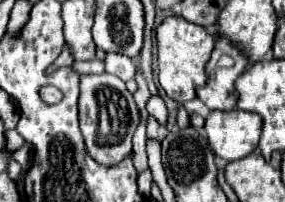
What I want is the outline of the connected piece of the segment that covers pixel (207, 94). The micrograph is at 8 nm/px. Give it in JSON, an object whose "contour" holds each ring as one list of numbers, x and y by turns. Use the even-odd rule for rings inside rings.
{"contour":[[219,38,215,42,211,60,205,66,207,82,197,88,197,98,209,110,233,110,237,104,235,80,243,74,245,68,247,68,247,58,237,48,231,48,231,44,225,38],[219,60,229,60,231,64,225,66,223,62,223,72,221,72,217,66]]}

